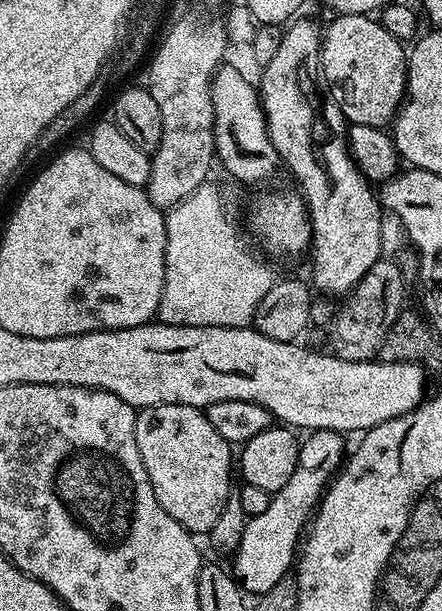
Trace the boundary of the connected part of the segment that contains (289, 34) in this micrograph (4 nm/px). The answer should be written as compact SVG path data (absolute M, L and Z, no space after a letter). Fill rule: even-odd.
M297 18L295 21L287 24L284 36L282 37L282 45L278 45L278 53L274 53L274 61L263 64L262 71L264 71L264 76L261 77L260 83L258 79L260 103L264 107L264 119L268 122L270 141L274 145L276 152L280 154L281 164L283 164L287 170L289 167L289 169L292 170L293 177L300 182L301 188L299 187L299 190L302 192L302 198L308 209L308 220L312 222L310 256L312 255L313 280L311 279L311 282L314 284L317 292L325 291L328 295L347 296L357 285L359 285L362 279L366 277L366 273L369 269L371 269L371 267L382 257L382 251L380 251L380 215L382 216L382 204L378 198L377 192L374 190L373 184L369 183L362 172L356 168L356 162L352 160L351 155L348 153L348 137L346 134L346 120L344 114L340 112L336 103L331 101L325 101L325 103L323 103L323 101L320 100L320 91L322 95L322 72L320 70L321 24L316 24L312 19L299 19L300 18Z

